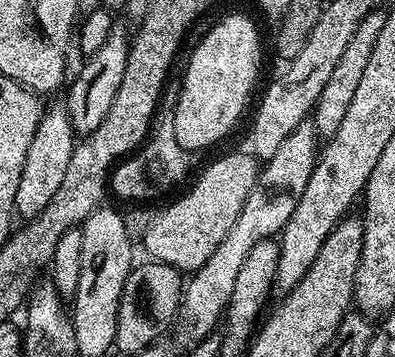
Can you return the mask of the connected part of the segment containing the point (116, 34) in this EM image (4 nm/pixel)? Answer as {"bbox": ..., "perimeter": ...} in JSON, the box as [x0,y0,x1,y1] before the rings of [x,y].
{"bbox":[66,21,130,137],"perimeter":[[[120,21],[113,22],[110,37],[106,37],[105,43],[83,60],[84,64],[81,65],[80,72],[77,73],[76,80],[68,91],[68,103],[66,102],[72,129],[77,136],[83,137],[98,129],[106,113],[110,113],[110,105],[114,105],[114,93],[118,93],[118,85],[122,85],[122,77],[126,69],[130,50],[129,35],[130,31],[127,31]]]}

